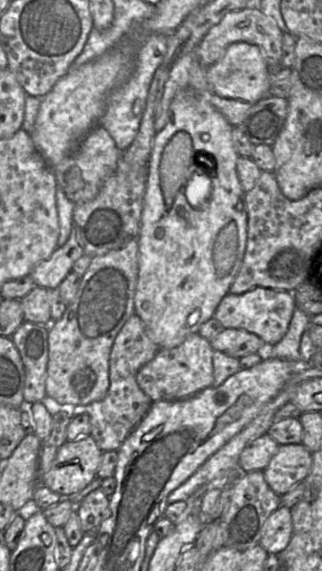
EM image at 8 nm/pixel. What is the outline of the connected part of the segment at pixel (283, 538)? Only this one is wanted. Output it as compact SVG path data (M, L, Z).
M280 505L267 518L259 544L268 554L278 554L285 549L291 539L293 523L291 510Z

